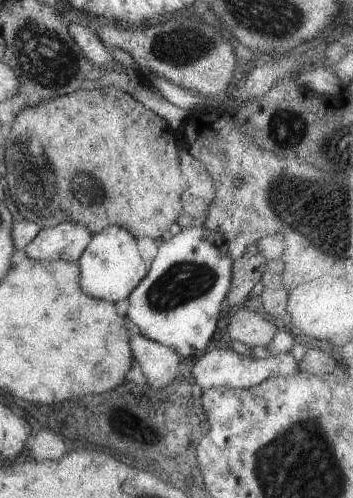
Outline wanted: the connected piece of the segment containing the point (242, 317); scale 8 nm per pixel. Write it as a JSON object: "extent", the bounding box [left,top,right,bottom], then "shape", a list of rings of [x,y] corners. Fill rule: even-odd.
{"extent":[226,306,280,346],"shape":[[[242,306],[231,315],[226,327],[231,340],[248,346],[266,346],[280,329],[277,322]]]}

